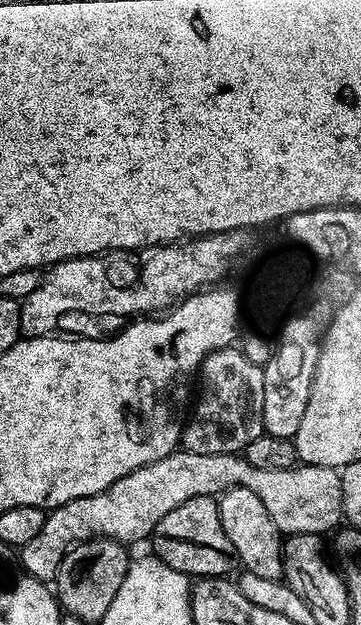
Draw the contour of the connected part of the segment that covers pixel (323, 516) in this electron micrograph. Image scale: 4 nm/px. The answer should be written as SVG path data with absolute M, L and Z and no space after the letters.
M177 449L158 461L134 469L134 473L126 473L126 477L114 481L114 485L102 493L78 497L66 505L51 508L44 516L42 530L31 541L26 541L24 547L19 548L19 566L23 574L51 584L58 573L58 565L62 565L64 552L69 547L85 539L113 539L125 545L140 543L143 539L145 542L158 521L162 521L170 509L178 509L182 501L203 495L219 497L232 487L245 487L258 493L274 525L278 525L285 536L323 536L324 531L331 532L341 526L344 514L342 481L340 471L335 467L297 465L290 469L271 471L254 469L254 465L250 465L250 461L239 454L211 456Z

